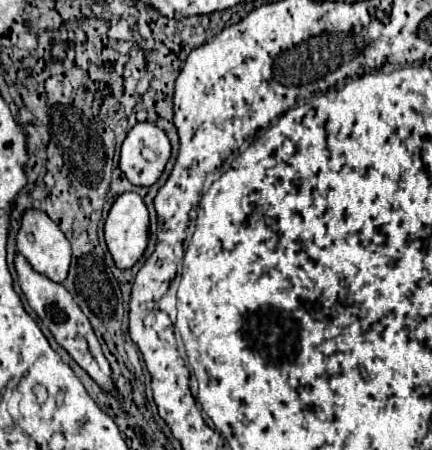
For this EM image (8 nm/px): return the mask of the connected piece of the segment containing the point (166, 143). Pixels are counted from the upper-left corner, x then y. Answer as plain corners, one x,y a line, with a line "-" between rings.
138,122
122,142
120,170
132,184
150,186
160,178
170,150
170,140
164,130
150,122

